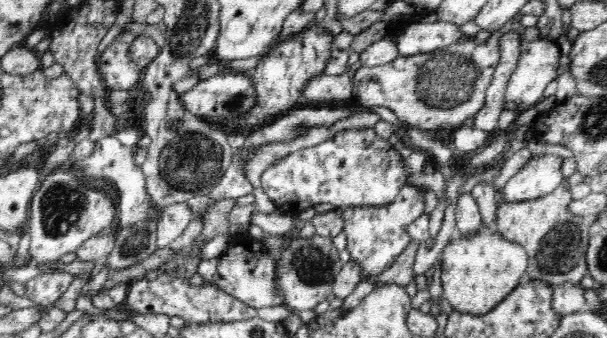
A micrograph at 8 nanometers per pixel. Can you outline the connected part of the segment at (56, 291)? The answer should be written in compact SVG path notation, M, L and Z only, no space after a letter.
M66 272L42 273L25 283L25 297L35 304L52 306L68 290L74 276Z

